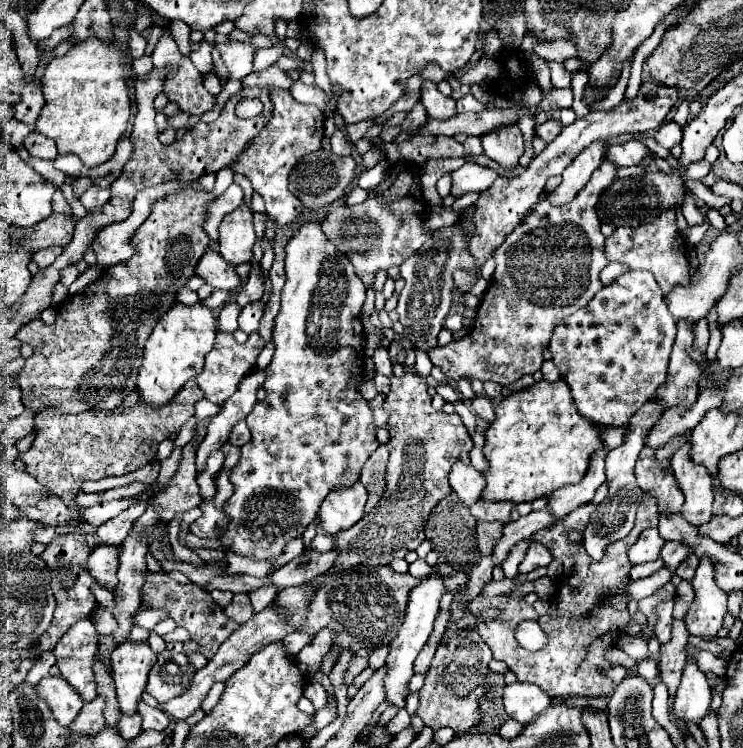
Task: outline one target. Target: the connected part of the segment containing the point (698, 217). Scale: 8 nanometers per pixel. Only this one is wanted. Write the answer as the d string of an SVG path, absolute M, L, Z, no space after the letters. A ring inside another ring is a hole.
M688 193L684 195L684 204L682 204L681 211L690 226L701 224L704 220L703 214L695 206L692 197Z

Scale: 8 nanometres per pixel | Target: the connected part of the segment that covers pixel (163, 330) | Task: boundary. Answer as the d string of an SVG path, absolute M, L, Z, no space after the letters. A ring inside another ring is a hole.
M176 304L172 310L162 314L160 322L156 324L154 332L150 334L146 346L144 346L144 360L138 376L138 390L140 400L146 402L152 408L160 408L180 392L180 388L194 376L200 374L204 368L204 358L208 350L212 350L216 338L216 318L212 316L212 310L194 304L184 306Z

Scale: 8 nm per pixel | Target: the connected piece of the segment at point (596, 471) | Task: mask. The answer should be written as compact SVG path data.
M608 448L596 450L590 458L586 476L578 484L564 486L564 488L556 490L556 494L550 494L548 508L556 514L558 520L562 520L568 512L572 512L574 508L578 508L578 506L582 506L582 504L586 504L594 498L594 492L606 480L606 476L604 476L604 458L606 458L606 454L608 454Z

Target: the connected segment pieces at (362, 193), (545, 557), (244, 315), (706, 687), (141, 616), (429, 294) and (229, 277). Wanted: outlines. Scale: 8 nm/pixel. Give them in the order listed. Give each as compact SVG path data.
M352 186L350 188L350 192L346 194L346 204L348 206L354 206L354 204L360 204L360 202L364 202L366 200L366 190L362 190L362 188L358 188L358 186Z
M532 542L526 556L524 556L524 560L520 562L520 572L532 572L536 568L548 566L550 562L552 562L550 550L540 542Z
M252 302L252 304L244 306L242 312L240 312L240 316L238 316L240 330L244 330L246 334L256 332L262 314L264 314L264 302Z
M686 662L682 672L682 684L678 688L674 702L674 716L678 718L680 724L684 720L698 724L708 714L710 700L712 690L704 672L700 672L696 662Z
M148 609L137 613L135 617L136 624L141 628L152 631L154 627L162 620L168 618L168 613L162 609Z
M462 218L458 224L450 226L450 228L440 228L436 232L434 238L430 238L424 246L422 246L422 252L418 254L412 254L402 266L400 266L400 274L404 278L404 290L400 292L400 300L398 300L398 316L400 316L400 324L404 326L404 336L410 344L414 344L412 348L418 348L418 350L424 350L424 352L430 352L432 348L438 346L438 332L444 328L444 318L448 316L448 310L452 306L452 272L456 268L466 268L466 270L474 270L474 264L468 250L464 250L466 246L466 238L460 234L460 228L464 228L468 234L472 234L472 222L468 222L466 218Z
M208 250L204 254L204 258L198 262L196 274L200 278L204 278L206 284L210 284L214 288L220 288L220 290L234 292L234 290L238 290L242 286L242 280L236 274L234 266L224 262L224 258L216 250Z

